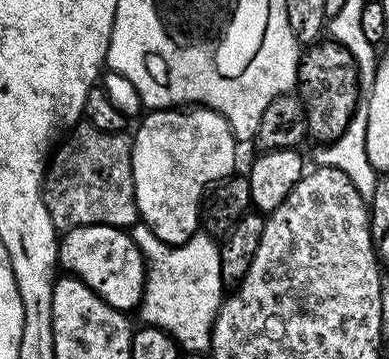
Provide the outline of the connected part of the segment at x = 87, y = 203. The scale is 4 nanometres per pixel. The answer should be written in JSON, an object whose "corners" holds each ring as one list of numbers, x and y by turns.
{"corners":[[91,125,76,127,72,136,53,150,44,173,44,204,61,232,82,225,110,225,129,229,140,219,140,210,134,197,132,172,132,139,119,131,103,131]]}

